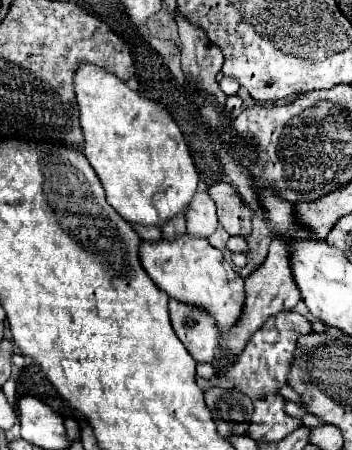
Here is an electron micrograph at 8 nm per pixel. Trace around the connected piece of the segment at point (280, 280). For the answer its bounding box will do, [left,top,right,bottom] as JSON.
[223,235,301,353]

